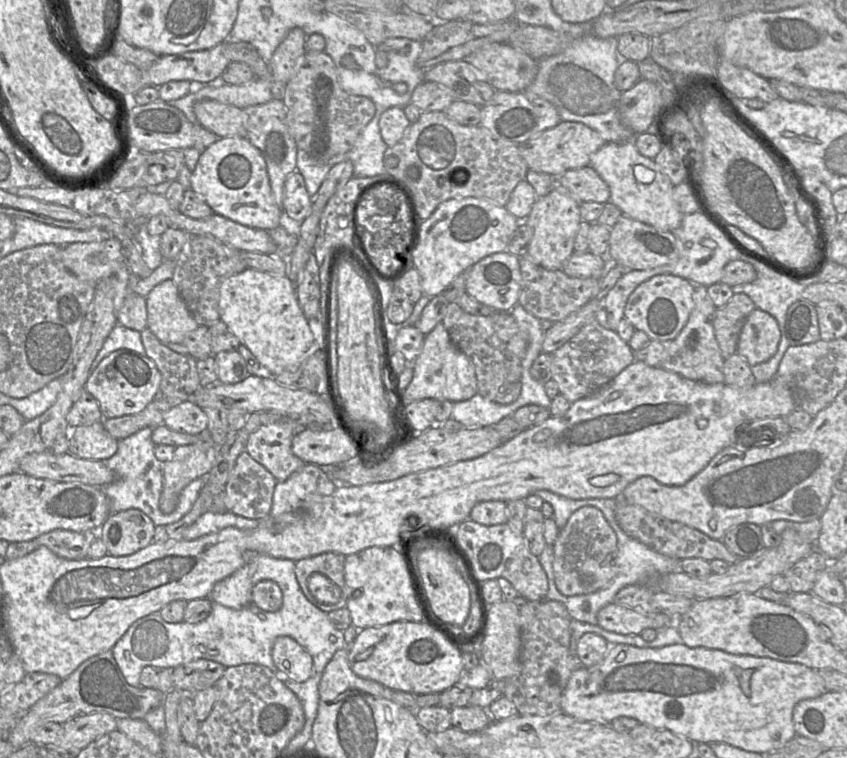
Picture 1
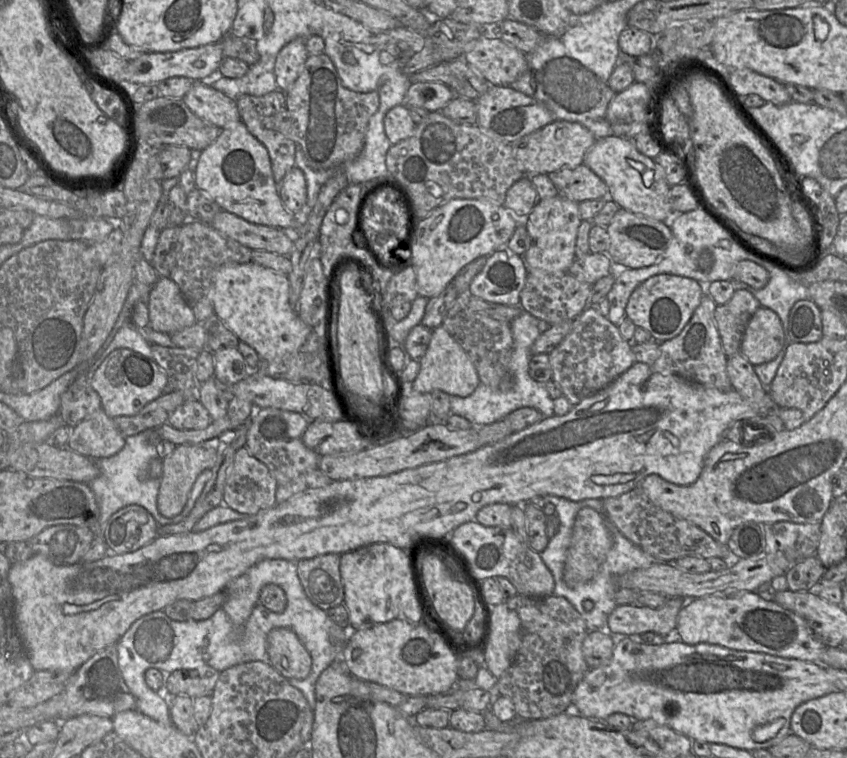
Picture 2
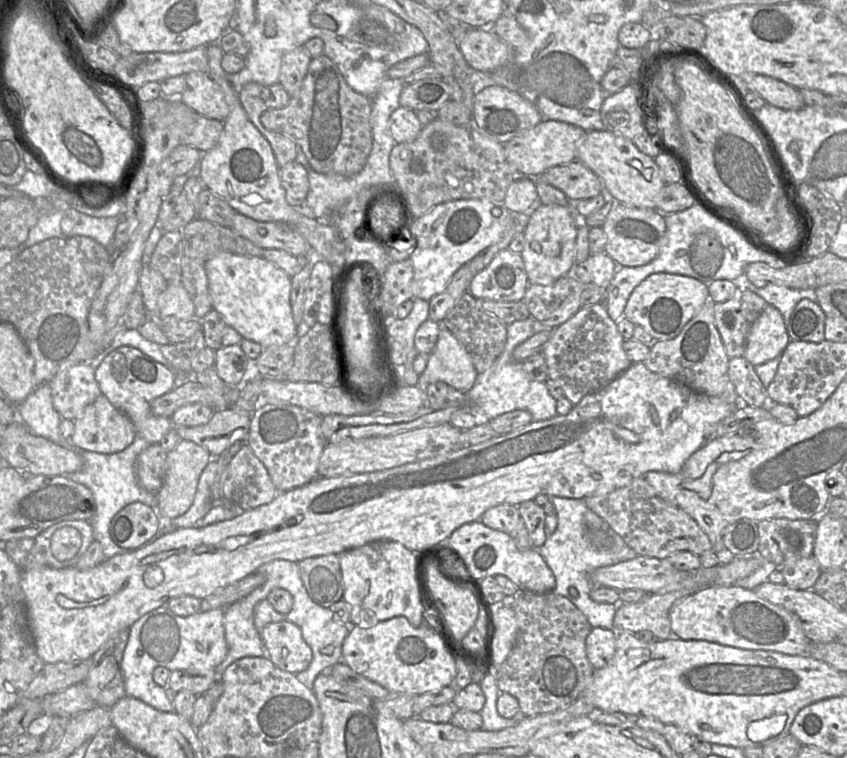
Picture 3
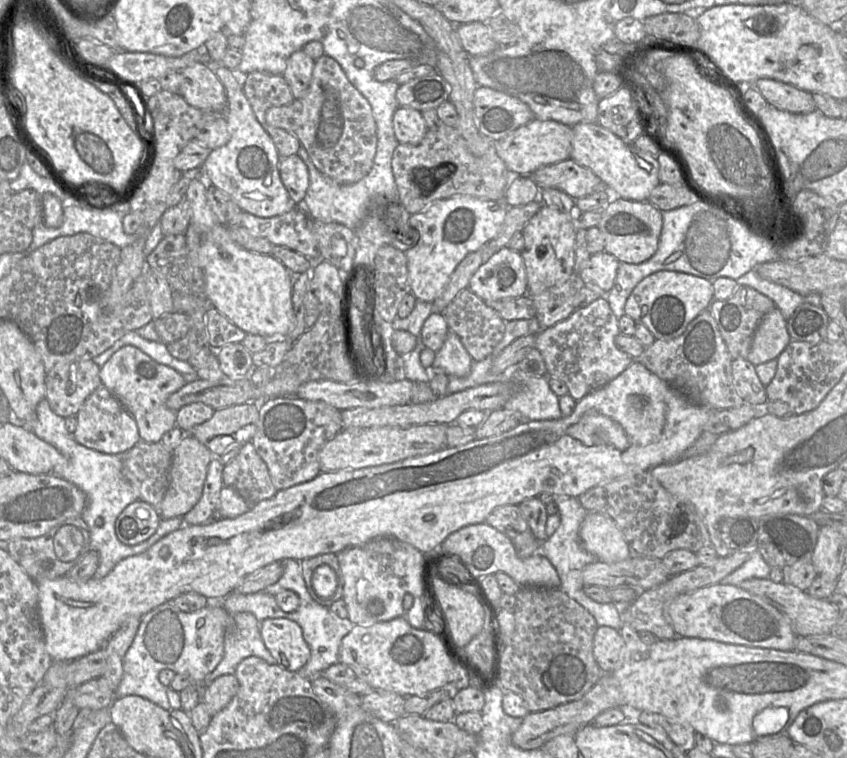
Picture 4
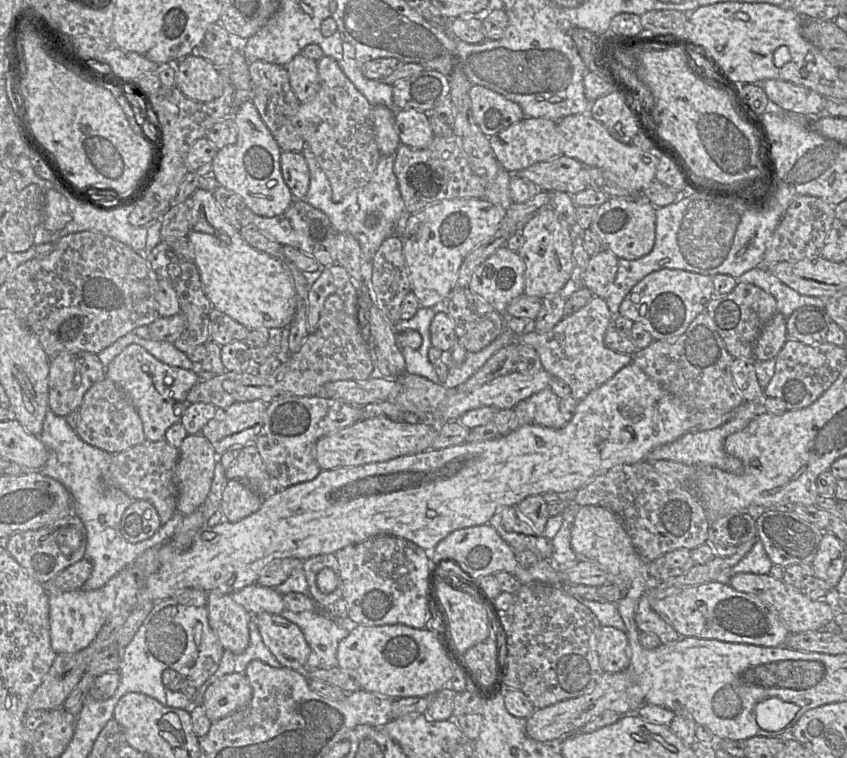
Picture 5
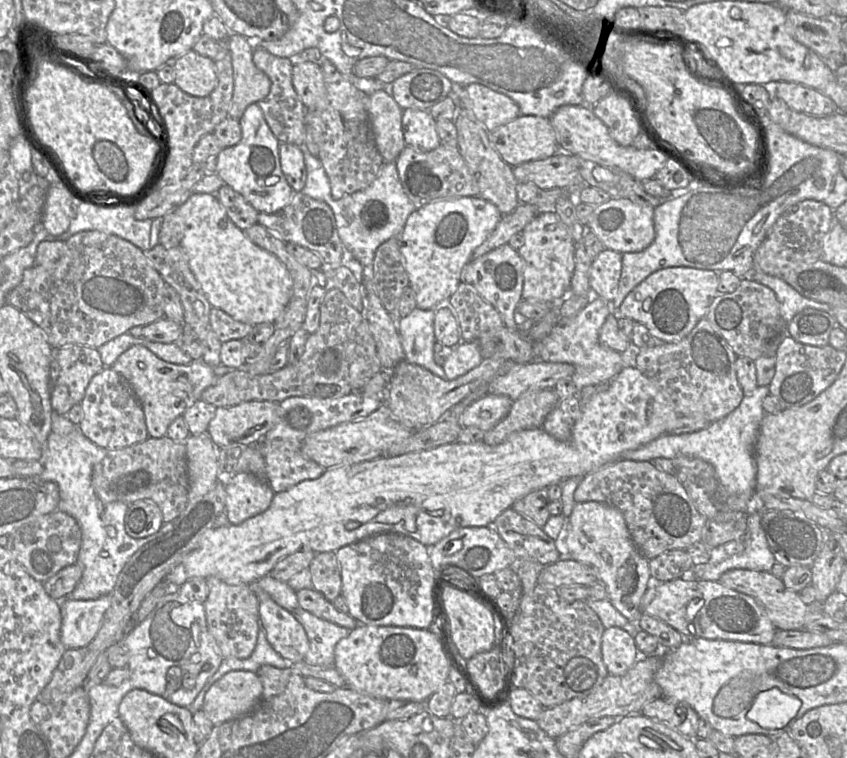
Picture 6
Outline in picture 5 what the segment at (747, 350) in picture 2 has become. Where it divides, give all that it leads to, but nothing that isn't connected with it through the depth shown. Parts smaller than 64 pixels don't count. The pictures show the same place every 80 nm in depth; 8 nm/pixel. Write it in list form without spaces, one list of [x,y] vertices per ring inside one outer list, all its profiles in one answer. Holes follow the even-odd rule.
[[[777,312],[760,333],[754,345],[753,359],[755,361],[767,361],[776,358],[788,339],[786,318]]]

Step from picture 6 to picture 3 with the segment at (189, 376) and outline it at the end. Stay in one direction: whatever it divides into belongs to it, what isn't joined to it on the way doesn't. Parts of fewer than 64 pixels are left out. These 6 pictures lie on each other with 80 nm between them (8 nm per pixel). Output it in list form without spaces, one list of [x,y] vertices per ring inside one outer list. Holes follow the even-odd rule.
[[[121,346],[108,354],[95,370],[101,394],[132,421],[136,432],[148,443],[157,444],[173,428],[171,418],[151,412],[153,400],[174,388],[175,371],[153,360],[137,348]]]

